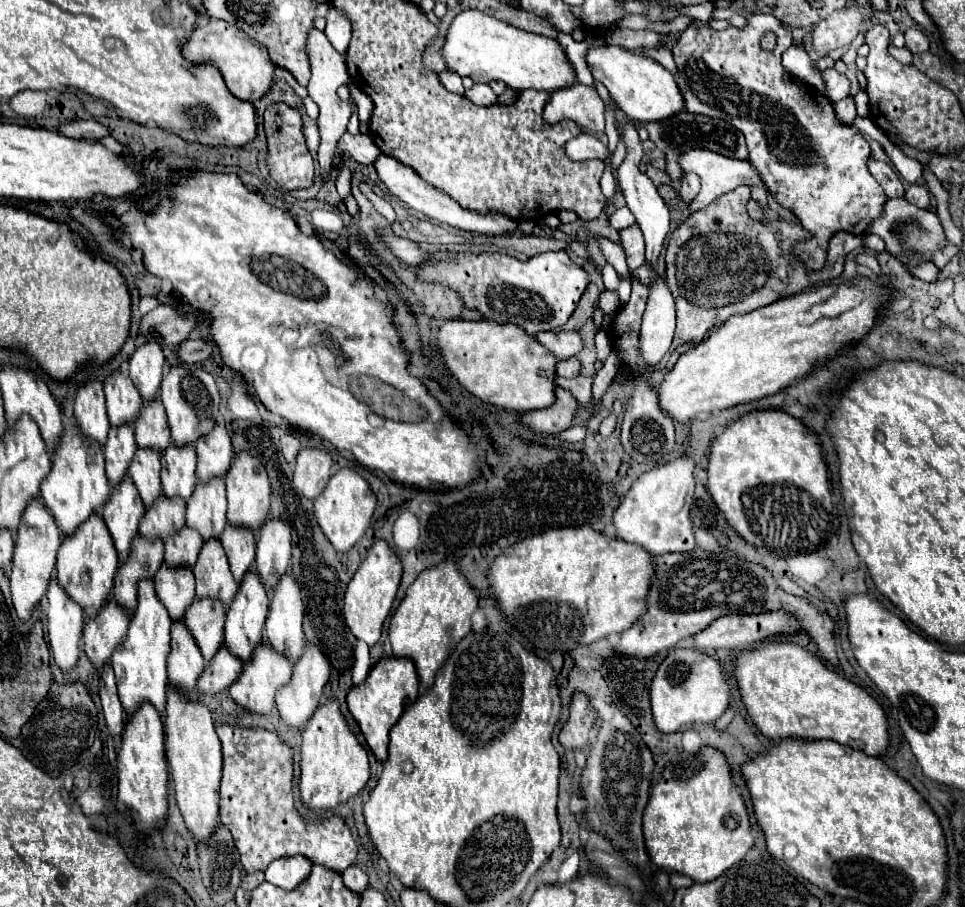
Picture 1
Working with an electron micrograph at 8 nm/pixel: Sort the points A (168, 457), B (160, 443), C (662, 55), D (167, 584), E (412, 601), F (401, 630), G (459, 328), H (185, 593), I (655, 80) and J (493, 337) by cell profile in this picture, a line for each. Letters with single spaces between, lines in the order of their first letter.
A
B
C
D H
E F
G J
I

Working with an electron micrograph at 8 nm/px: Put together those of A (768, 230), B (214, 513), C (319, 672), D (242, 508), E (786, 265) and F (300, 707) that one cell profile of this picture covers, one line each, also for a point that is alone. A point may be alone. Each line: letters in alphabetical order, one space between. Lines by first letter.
A E
B
C F
D

